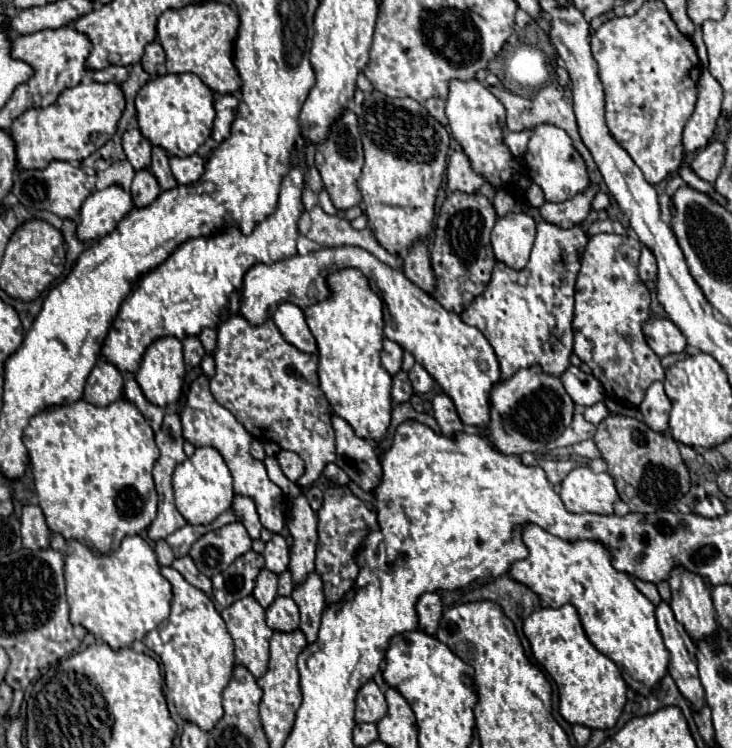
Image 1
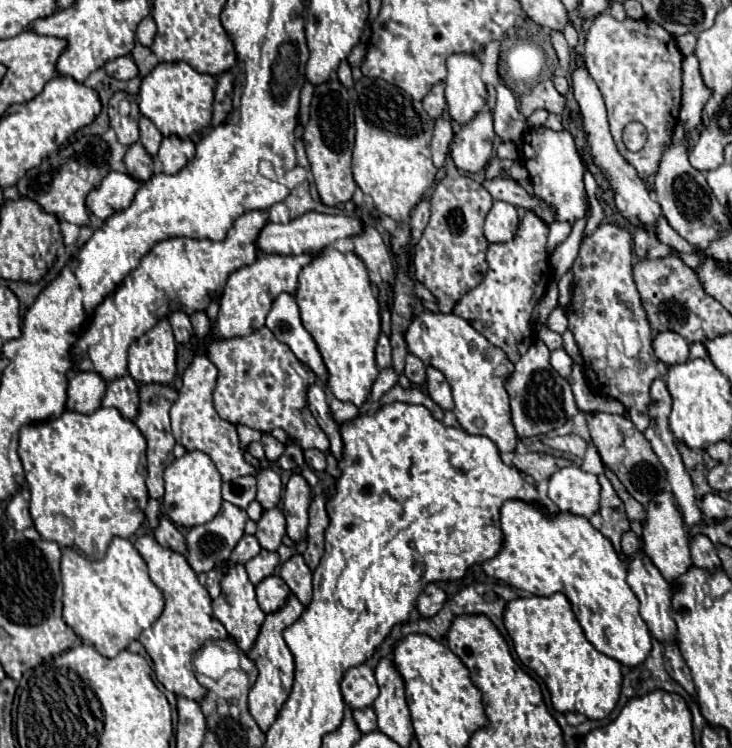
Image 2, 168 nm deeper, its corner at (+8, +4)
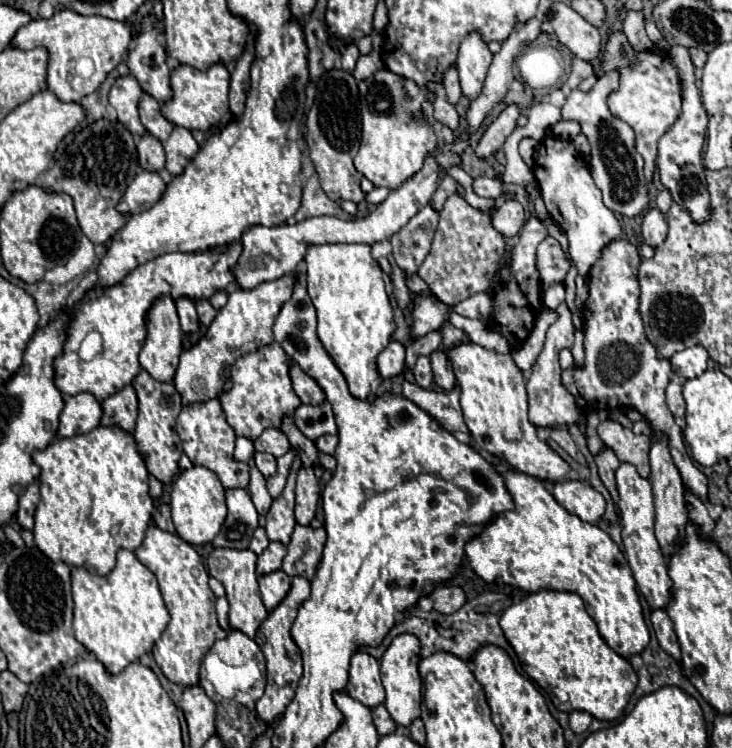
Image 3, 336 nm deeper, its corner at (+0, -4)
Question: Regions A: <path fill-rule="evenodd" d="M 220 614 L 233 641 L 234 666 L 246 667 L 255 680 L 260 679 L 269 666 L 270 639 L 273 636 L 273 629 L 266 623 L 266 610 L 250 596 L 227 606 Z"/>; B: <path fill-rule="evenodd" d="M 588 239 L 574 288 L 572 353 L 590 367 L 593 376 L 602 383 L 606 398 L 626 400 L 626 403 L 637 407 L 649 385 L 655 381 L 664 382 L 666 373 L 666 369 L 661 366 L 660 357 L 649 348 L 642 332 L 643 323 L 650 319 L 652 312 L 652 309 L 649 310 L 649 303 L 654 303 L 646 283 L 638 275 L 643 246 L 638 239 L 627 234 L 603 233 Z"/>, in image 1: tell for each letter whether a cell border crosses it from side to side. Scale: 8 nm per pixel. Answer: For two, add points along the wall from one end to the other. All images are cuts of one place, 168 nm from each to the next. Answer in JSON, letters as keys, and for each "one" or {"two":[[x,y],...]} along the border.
{"A":"one","B":"one"}

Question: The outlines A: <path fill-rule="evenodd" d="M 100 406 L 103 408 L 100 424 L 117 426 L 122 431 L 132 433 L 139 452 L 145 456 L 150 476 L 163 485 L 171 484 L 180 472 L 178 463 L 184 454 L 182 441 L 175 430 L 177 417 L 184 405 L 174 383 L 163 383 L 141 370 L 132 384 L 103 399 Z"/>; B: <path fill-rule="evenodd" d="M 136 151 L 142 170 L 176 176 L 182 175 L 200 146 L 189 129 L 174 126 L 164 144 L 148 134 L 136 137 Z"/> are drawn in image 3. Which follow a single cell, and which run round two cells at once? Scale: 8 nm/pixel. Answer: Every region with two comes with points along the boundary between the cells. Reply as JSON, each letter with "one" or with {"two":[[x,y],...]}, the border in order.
{"A":{"two":[[132,384],[137,400],[137,415],[134,430],[131,432]]},"B":{"two":[[164,144],[165,158],[165,172]]}}

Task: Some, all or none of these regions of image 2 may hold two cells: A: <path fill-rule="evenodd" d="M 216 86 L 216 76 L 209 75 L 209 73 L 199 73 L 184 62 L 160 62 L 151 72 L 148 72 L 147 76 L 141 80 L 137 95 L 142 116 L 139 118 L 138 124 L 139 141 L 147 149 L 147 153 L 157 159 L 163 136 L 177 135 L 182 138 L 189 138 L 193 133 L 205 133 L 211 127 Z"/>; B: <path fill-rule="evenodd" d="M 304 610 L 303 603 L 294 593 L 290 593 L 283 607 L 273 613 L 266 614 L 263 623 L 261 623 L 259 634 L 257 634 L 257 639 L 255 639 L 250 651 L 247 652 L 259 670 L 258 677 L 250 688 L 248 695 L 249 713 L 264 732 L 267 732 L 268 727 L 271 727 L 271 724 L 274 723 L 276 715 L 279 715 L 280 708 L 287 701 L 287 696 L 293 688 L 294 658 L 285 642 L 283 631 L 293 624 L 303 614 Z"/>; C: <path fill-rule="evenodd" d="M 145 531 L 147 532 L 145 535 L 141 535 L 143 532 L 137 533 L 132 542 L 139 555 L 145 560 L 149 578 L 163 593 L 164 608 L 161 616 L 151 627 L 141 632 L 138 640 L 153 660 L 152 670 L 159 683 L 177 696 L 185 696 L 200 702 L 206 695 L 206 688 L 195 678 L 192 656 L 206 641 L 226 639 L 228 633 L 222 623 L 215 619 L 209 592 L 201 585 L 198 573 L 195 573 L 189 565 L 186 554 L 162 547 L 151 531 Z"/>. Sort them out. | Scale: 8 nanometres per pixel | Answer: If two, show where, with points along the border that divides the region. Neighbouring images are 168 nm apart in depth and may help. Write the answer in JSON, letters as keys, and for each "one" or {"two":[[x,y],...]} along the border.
{"A":{"two":[[142,116],[146,116],[163,135]]},"B":"one","C":"one"}

